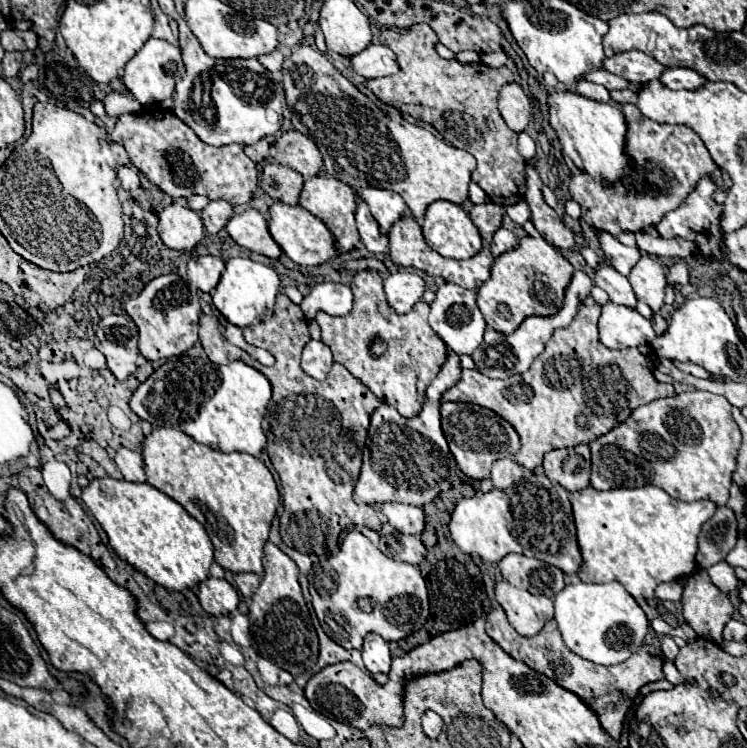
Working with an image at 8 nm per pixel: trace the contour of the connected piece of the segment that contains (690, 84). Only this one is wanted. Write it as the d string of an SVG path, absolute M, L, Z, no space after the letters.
M668 67L668 71L664 71L660 81L670 89L690 89L690 91L702 89L708 83L704 75L692 69L680 69L680 67L672 67L672 69Z

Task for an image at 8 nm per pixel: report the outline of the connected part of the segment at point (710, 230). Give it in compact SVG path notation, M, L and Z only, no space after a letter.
M710 177L700 179L700 183L696 185L696 189L688 195L688 199L676 209L670 211L658 225L658 233L662 237L684 237L690 239L694 243L698 243L698 255L704 257L706 261L724 261L724 255L720 251L720 243L722 243L722 233L720 233L720 215L722 215L722 205L714 203L712 193L716 191L716 185Z

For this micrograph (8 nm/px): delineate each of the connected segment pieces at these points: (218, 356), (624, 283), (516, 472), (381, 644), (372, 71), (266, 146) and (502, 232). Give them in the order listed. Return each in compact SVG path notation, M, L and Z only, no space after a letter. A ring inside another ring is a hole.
M208 315L200 317L198 335L199 340L202 341L202 347L212 363L216 363L216 365L228 363L228 349L226 349L228 343L222 337L222 333L218 329L218 321L214 317L208 317Z
M598 263L598 267L594 267L592 281L594 281L594 285L598 285L600 289L604 289L608 293L612 303L636 307L636 295L632 291L630 281L624 275L620 275L612 265Z
M512 457L498 459L492 465L494 489L508 489L512 483L516 483L516 479L522 479L522 467Z
M376 633L366 635L364 647L362 647L362 659L364 659L364 667L370 673L388 673L392 663L388 643Z
M380 43L368 45L364 51L348 57L348 61L354 67L354 71L366 79L386 77L386 75L394 75L398 71L396 55Z
M277 131L273 136L268 136L253 145L244 146L244 152L255 163L262 163L269 155L270 145L273 144L282 131Z
M500 227L500 229L496 231L496 235L494 235L494 241L492 241L492 253L498 257L498 255L502 255L502 253L506 253L506 251L512 251L512 249L516 249L516 247L518 247L516 235L514 235L512 231Z

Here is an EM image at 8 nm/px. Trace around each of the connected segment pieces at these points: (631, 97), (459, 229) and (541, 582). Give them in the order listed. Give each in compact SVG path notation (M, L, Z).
M630 89L610 91L610 97L612 97L612 101L616 101L616 103L636 103L636 101L638 101L636 93L634 93L634 91L630 91Z
M436 201L422 223L426 243L442 257L470 259L482 251L482 237L470 215L456 203Z
M510 553L498 563L498 567L508 583L526 589L532 595L544 595L552 599L566 585L564 573L558 567L536 557Z

